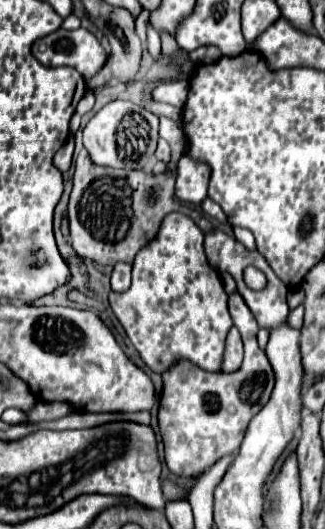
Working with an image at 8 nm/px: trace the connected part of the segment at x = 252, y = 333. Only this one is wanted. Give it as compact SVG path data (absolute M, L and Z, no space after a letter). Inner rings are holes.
M239 291L229 295L229 313L231 313L233 325L238 329L244 345L243 365L237 371L207 373L207 371L195 367L193 363L183 361L163 373L163 403L159 407L159 433L161 433L163 445L165 445L165 463L173 475L177 475L185 481L197 479L199 475L209 471L221 457L233 455L239 449L249 421L269 401L271 389L275 385L273 367L271 367L265 351L258 345L259 326L253 313L245 305L245 301L239 297Z

